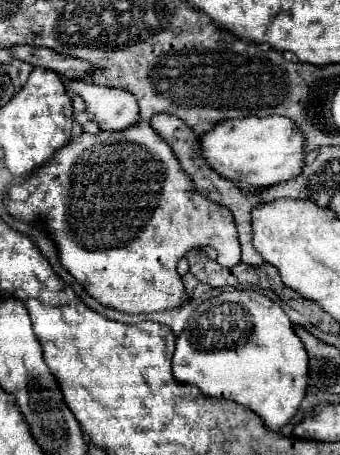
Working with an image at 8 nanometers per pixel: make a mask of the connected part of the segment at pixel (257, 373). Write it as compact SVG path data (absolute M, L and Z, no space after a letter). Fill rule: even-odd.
M250 289L228 291L196 303L184 331L176 339L172 373L178 383L196 385L208 397L230 399L242 407L248 407L264 421L268 429L278 431L294 417L306 395L308 357L302 341L298 341L298 335L292 329L288 315L278 303Z

